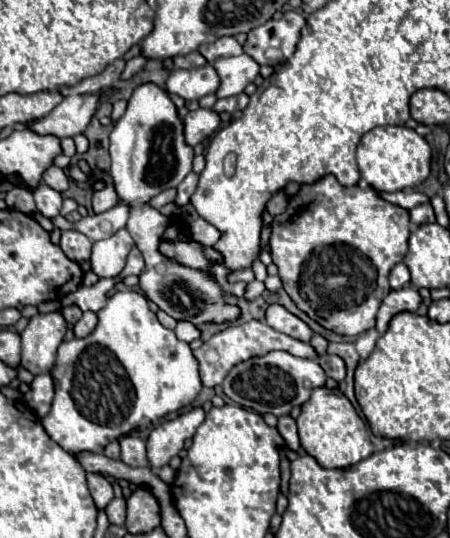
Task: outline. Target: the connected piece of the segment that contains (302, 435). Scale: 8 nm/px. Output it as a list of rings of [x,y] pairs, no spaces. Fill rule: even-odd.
[[[327,387],[313,389],[307,403],[301,407],[301,415],[297,417],[299,439],[303,449],[315,457],[321,467],[335,469],[335,467],[349,467],[367,459],[373,453],[373,445],[367,439],[367,425],[357,415],[355,407],[345,395],[335,395]]]

